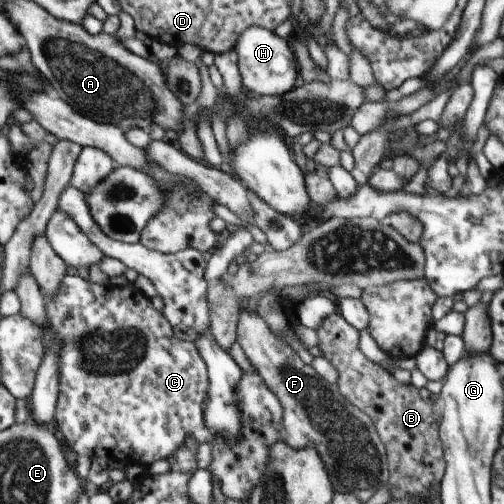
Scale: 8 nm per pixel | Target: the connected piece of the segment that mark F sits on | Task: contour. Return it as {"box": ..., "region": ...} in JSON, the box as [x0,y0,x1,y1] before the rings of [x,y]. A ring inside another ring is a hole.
{"box":[236,299,388,503],"region":[[[244,299],[239,304],[236,333],[243,354],[282,406],[284,441],[294,449],[308,445],[317,449],[334,492],[354,494],[365,503],[380,487],[388,485],[385,447],[375,425],[356,404],[341,396],[337,384],[328,383],[311,365],[304,364],[289,345],[273,335],[261,317],[246,310]]]}

